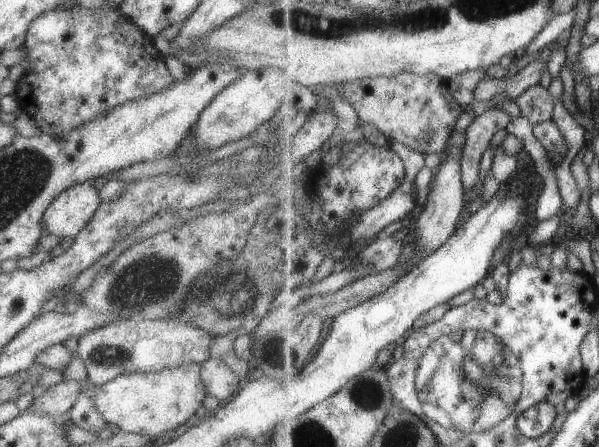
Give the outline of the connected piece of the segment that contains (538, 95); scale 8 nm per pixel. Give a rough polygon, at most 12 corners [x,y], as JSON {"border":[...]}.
{"border":[[540,84],[515,99],[536,125],[551,120],[555,100]]}

